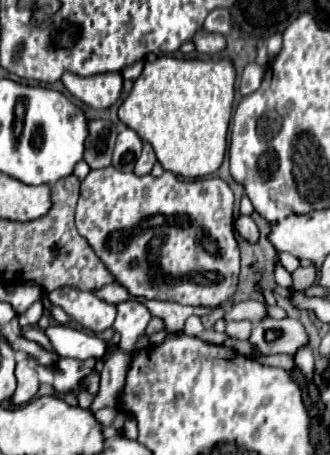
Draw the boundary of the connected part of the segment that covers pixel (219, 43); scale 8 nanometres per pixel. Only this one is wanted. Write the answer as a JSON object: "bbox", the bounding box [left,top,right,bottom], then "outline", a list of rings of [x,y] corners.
{"bbox":[193,31,227,55],"outline":[[[199,31],[199,33],[193,37],[193,41],[195,41],[195,45],[197,45],[197,51],[207,53],[207,55],[221,53],[221,51],[227,47],[227,41],[225,41],[223,35],[205,33],[205,31]]]}

